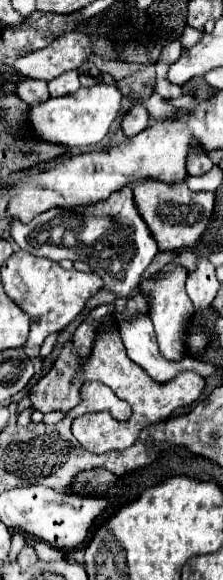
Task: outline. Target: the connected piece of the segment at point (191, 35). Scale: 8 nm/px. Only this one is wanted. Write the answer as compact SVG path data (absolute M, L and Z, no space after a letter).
M187 25L187 27L183 29L183 33L179 35L179 43L181 43L181 47L185 47L185 49L197 45L201 39L203 39L203 31L197 31L197 29L189 27L189 25Z

